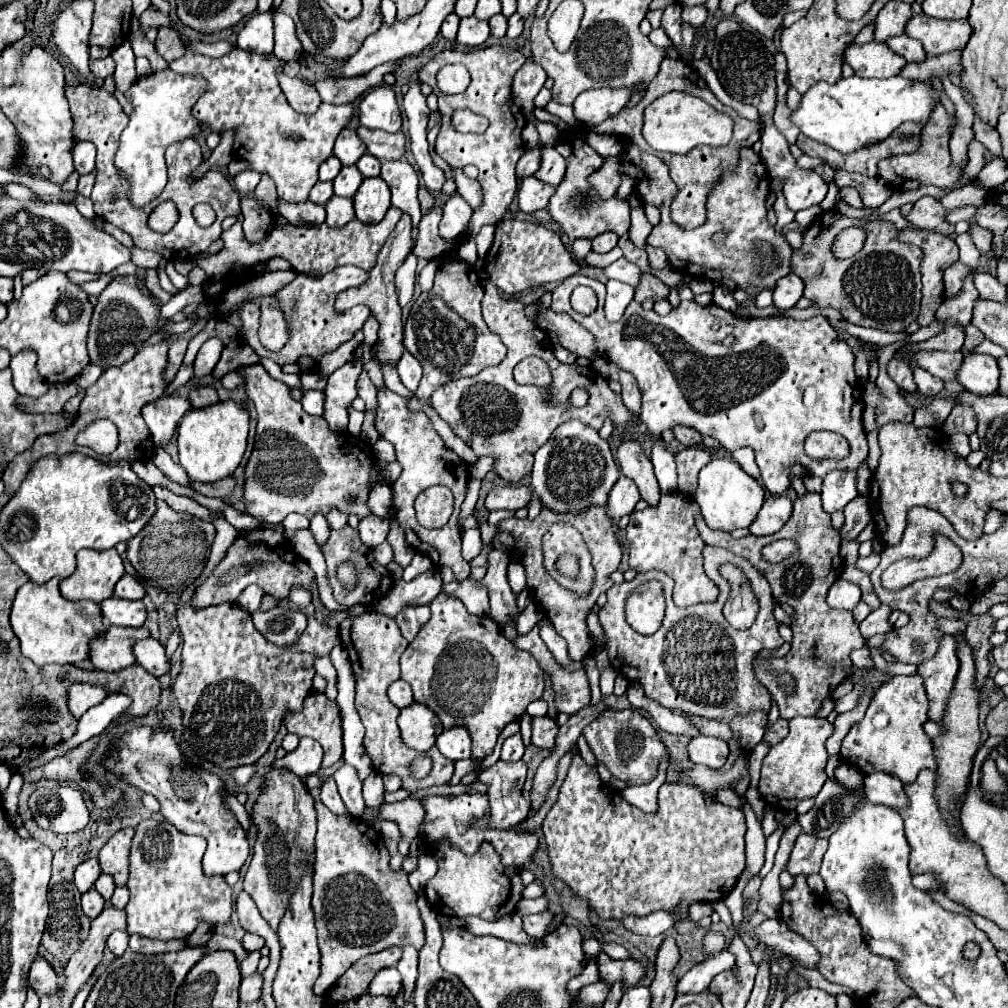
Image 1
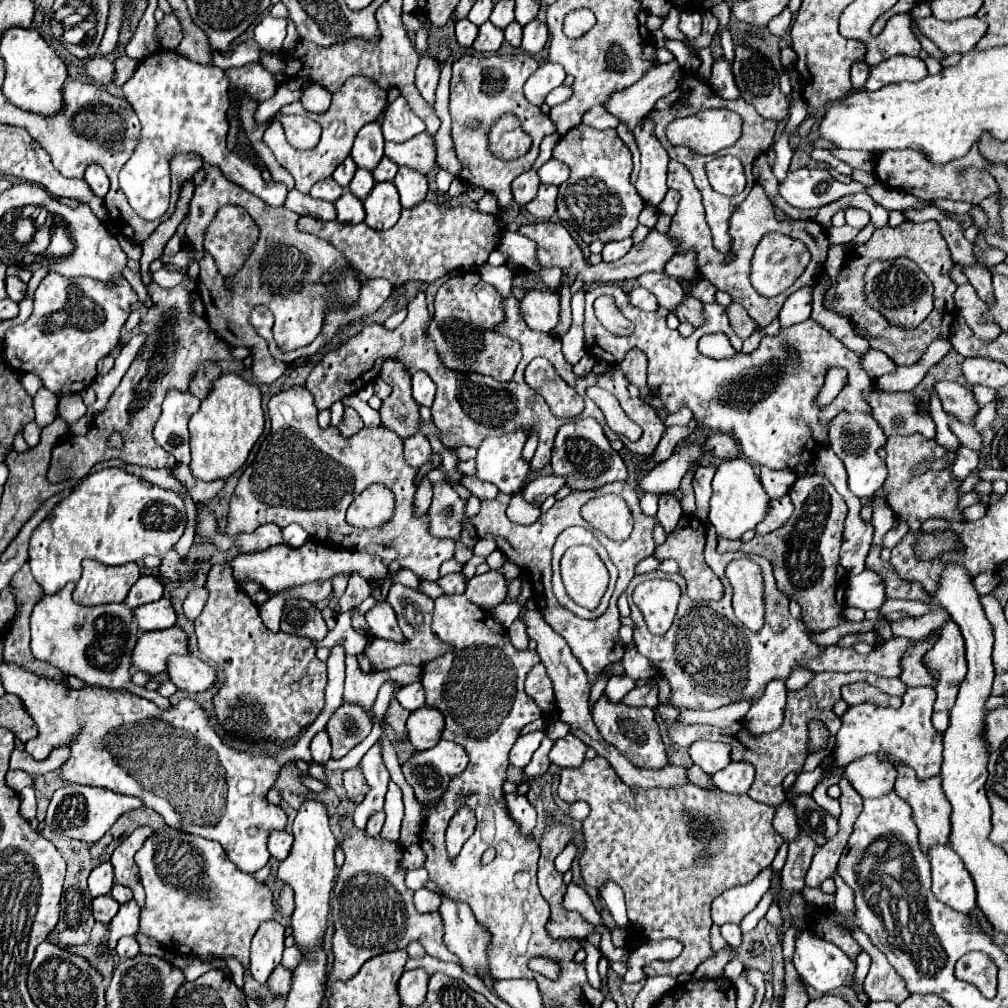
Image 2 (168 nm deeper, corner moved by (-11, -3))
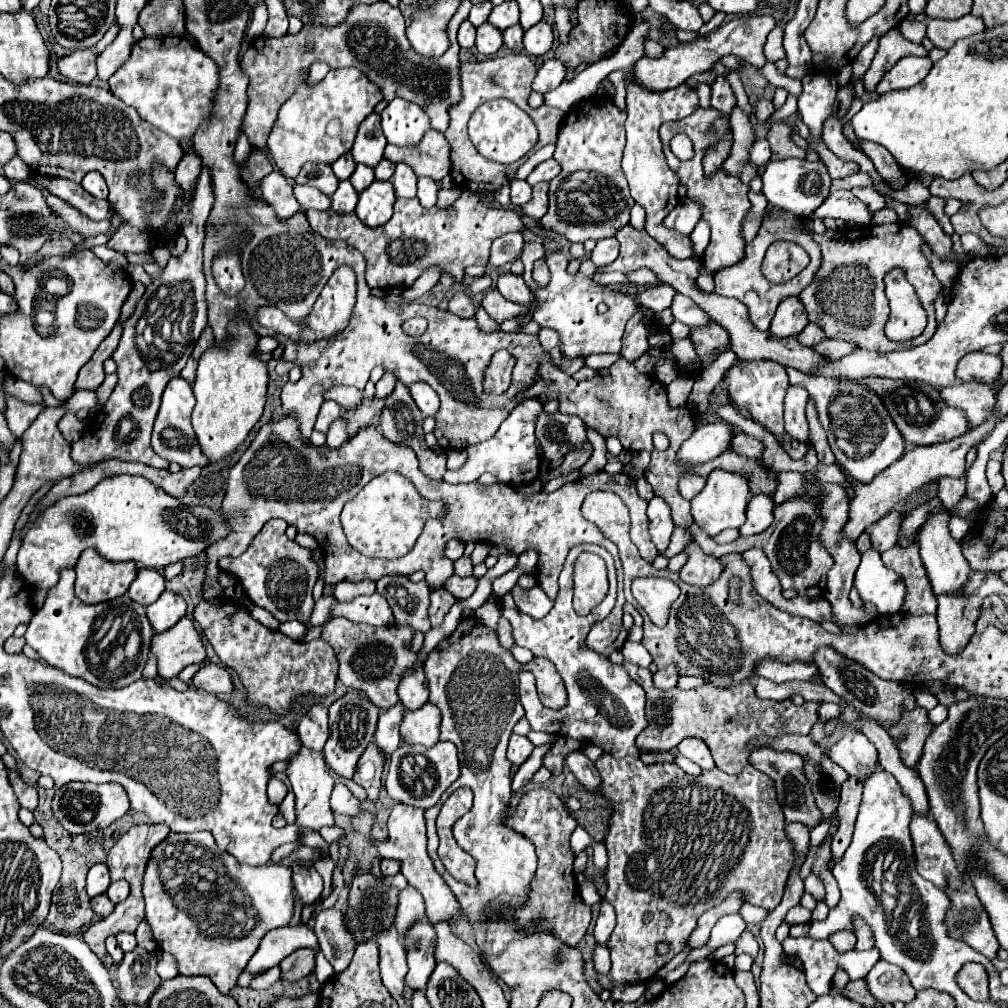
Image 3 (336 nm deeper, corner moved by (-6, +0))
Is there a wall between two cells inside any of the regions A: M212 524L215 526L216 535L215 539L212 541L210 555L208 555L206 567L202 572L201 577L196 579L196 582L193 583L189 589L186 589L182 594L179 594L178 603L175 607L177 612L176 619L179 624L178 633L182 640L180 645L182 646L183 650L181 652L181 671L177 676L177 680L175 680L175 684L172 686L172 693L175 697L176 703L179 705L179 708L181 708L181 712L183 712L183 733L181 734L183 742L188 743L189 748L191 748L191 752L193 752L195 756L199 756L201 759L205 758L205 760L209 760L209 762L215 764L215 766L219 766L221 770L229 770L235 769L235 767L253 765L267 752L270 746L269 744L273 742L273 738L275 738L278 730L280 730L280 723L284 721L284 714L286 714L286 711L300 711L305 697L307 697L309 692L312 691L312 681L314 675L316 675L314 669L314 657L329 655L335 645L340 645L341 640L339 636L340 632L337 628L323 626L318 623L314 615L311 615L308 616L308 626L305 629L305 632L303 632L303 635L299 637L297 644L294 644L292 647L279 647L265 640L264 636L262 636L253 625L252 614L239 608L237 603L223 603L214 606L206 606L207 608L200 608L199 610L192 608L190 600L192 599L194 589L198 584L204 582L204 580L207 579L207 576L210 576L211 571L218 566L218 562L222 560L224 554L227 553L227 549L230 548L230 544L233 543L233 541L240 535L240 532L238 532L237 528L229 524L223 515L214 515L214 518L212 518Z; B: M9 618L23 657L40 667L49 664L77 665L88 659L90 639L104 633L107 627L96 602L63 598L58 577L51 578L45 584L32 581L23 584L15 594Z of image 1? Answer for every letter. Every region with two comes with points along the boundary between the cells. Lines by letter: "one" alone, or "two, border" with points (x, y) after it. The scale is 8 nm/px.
A: one
B: one

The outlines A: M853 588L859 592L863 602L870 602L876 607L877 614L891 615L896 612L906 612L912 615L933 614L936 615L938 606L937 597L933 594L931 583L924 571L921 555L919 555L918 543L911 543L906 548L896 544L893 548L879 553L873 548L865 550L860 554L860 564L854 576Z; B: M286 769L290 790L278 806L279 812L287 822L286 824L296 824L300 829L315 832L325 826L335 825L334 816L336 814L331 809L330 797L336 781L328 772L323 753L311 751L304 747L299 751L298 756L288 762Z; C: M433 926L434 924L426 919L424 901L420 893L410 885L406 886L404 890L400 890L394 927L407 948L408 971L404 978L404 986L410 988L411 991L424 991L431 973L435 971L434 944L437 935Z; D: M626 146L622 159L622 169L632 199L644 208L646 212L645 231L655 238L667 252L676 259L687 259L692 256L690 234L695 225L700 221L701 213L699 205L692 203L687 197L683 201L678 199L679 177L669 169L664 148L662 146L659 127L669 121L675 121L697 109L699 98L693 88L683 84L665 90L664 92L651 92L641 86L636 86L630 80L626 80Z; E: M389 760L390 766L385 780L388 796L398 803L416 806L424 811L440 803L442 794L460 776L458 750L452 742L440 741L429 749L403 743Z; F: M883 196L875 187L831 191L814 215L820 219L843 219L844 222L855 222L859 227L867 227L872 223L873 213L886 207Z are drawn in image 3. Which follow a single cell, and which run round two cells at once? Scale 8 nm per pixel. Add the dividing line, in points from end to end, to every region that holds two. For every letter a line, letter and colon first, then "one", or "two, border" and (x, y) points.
A: two, border (880, 553), (880, 560), (902, 579), (904, 591), (900, 610)
B: two, border (290, 787), (294, 793), (294, 813), (296, 817), (294, 823)
C: two, border (425, 917), (423, 916), (417, 921), (403, 937)
D: two, border (680, 202), (667, 213), (661, 220), (661, 223), (665, 227), (689, 237)
E: one
F: two, border (850, 192), (858, 197), (872, 213)

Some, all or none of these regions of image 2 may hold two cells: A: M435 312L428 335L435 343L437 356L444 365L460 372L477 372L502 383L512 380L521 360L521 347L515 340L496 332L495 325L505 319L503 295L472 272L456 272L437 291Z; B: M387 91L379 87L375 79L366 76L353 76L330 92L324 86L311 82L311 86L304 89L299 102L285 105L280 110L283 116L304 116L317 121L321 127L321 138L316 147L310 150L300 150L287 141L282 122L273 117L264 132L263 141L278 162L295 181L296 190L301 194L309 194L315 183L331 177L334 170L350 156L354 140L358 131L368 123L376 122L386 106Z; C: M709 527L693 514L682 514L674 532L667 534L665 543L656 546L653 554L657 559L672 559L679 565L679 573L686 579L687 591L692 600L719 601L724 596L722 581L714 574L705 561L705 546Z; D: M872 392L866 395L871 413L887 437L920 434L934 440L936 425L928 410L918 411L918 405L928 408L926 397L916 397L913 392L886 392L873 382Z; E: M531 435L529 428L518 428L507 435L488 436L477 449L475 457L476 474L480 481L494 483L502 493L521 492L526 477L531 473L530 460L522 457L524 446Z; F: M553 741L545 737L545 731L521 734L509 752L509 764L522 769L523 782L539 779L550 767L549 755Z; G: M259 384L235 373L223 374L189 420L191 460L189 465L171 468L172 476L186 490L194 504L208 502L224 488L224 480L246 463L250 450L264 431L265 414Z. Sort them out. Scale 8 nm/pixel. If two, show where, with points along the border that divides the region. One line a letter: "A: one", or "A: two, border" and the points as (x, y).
A: one
B: two, border (333, 92), (328, 108), (321, 112), (308, 111), (299, 102)
C: one
D: one
E: one
F: two, border (544, 736), (533, 753), (522, 769)
G: two, border (188, 465), (189, 470), (201, 480), (223, 480)

